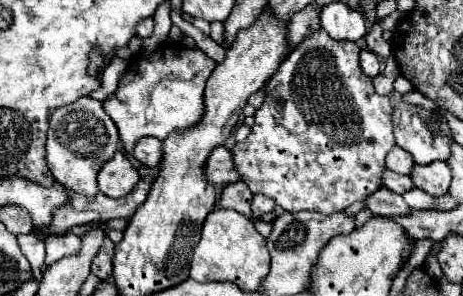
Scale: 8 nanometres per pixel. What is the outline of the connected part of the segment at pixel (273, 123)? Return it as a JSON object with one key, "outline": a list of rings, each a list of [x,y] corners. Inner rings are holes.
{"outline":[[[319,30],[313,36],[309,36],[307,40],[303,40],[291,54],[287,54],[285,62],[281,62],[277,74],[273,74],[273,78],[265,86],[267,96],[265,96],[263,106],[255,114],[255,124],[251,128],[249,138],[245,140],[245,148],[233,148],[235,166],[237,166],[239,174],[243,176],[243,182],[249,186],[249,190],[253,194],[263,194],[263,196],[275,200],[275,204],[279,204],[287,212],[313,210],[313,212],[321,212],[321,214],[333,214],[337,210],[345,210],[353,202],[363,202],[369,194],[373,194],[377,188],[383,186],[381,174],[385,170],[385,156],[395,146],[393,122],[391,122],[393,102],[389,100],[389,96],[379,96],[373,90],[371,78],[367,78],[359,68],[359,52],[361,52],[361,48],[355,42],[335,42],[333,38],[329,38],[329,34],[325,34],[325,30]]]}

